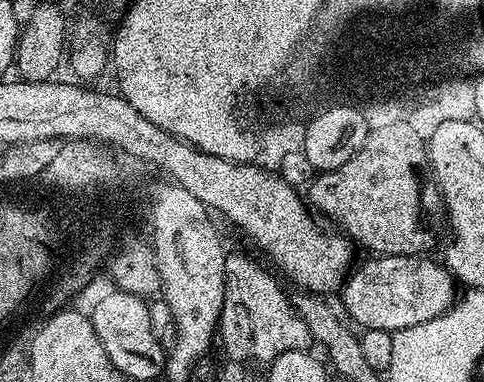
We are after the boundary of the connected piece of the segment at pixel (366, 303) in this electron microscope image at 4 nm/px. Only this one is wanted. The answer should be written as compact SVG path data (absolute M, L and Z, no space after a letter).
M382 255L369 258L369 263L361 267L359 264L345 279L342 288L347 318L365 331L386 329L394 332L410 329L410 325L422 325L422 321L430 321L449 311L458 298L458 284L443 262L436 260L435 263L428 258L432 257Z

